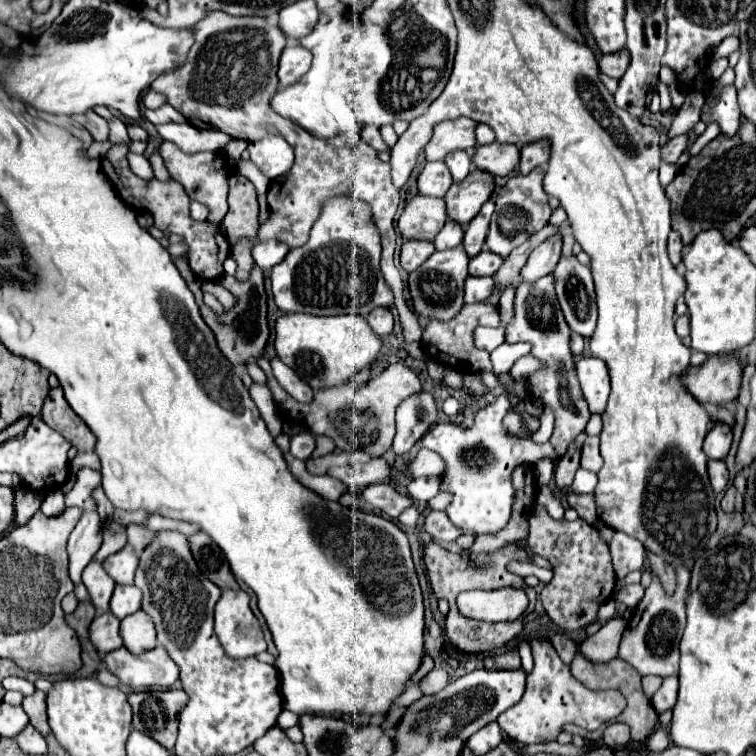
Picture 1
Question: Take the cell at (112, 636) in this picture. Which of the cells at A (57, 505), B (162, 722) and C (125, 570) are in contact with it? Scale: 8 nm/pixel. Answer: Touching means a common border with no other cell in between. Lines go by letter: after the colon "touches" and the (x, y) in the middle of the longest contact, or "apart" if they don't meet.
A: apart
B: apart
C: apart

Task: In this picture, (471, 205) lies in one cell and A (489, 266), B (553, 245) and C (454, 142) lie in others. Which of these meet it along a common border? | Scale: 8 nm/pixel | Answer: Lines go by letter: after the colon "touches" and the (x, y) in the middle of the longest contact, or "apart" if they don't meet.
A: apart
B: apart
C: apart

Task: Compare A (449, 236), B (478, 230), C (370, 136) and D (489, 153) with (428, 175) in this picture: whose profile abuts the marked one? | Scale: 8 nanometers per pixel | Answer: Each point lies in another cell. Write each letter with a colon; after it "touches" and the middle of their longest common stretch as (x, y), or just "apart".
A: apart
B: apart
C: apart
D: apart

